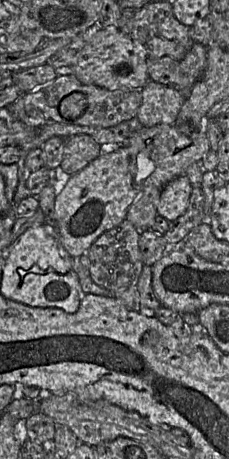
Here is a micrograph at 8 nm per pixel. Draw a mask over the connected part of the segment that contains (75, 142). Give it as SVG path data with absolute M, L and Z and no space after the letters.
M85 134L65 138L63 159L59 171L73 175L101 154L101 145L91 136Z

